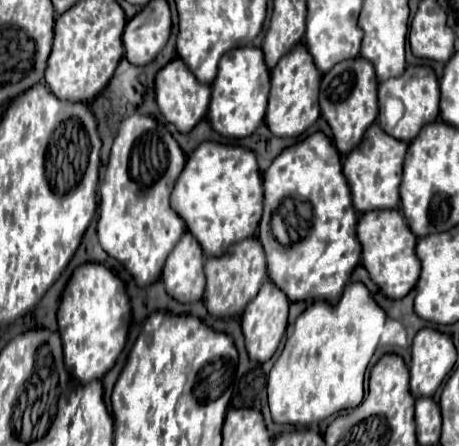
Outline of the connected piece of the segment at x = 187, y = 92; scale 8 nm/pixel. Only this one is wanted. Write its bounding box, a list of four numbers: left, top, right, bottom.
[155,57,209,133]

